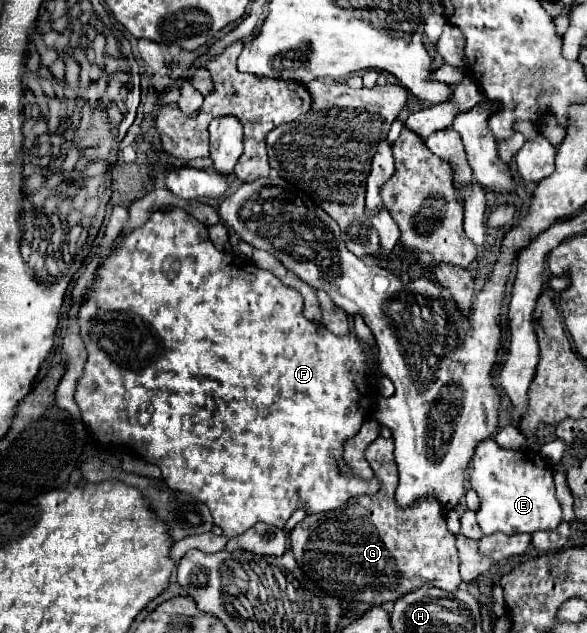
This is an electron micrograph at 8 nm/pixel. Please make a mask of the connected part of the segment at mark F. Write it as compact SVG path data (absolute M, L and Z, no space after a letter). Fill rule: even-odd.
M168 207L166 211L156 211L152 213L150 221L144 223L138 231L132 231L130 235L124 237L122 245L106 259L106 263L102 265L100 269L100 275L96 279L96 289L94 293L90 295L90 299L82 305L80 309L80 317L78 317L78 323L80 323L80 337L86 345L86 351L88 351L88 361L84 365L84 375L78 379L76 383L76 393L74 393L74 401L76 405L80 407L82 411L82 419L84 423L92 429L94 435L94 441L108 447L108 441L114 445L114 447L128 447L132 449L134 453L138 453L142 459L146 459L148 463L152 465L158 465L160 471L162 471L162 479L166 481L166 485L170 489L176 489L176 491L182 491L182 493L190 493L194 495L194 499L200 499L202 503L206 503L214 515L214 523L218 527L224 529L224 535L226 537L236 537L236 535L242 535L244 531L248 531L252 525L256 525L258 521L264 521L264 523L270 523L270 525L276 525L276 527L284 527L284 523L290 519L290 515L296 511L296 509L304 509L306 513L324 513L324 511L332 511L332 509L338 509L342 507L348 499L352 497L358 497L358 495L374 495L378 489L380 489L380 479L374 477L374 479L362 479L358 475L352 473L352 467L344 461L344 443L346 439L354 437L362 423L368 419L370 411L376 407L376 355L372 349L368 349L366 345L362 345L352 333L350 335L344 335L344 337L338 337L334 335L332 331L328 331L322 323L312 323L304 317L302 313L302 295L294 289L294 287L288 287L288 285L282 285L278 281L278 277L274 277L270 271L264 271L264 269L258 269L256 265L252 265L252 261L248 257L240 257L238 253L234 251L218 251L210 239L208 239L208 231L206 231L206 225L202 225L200 221L196 221L190 213L186 213L184 209L178 209L178 207Z

